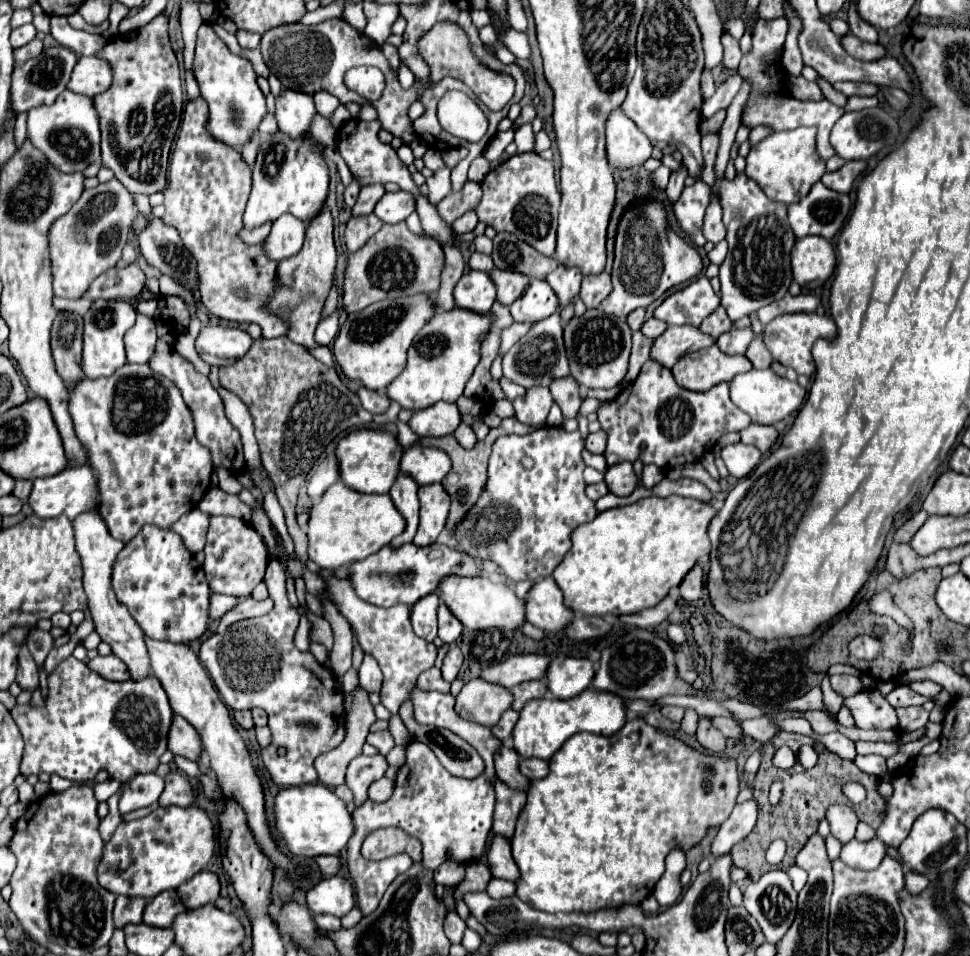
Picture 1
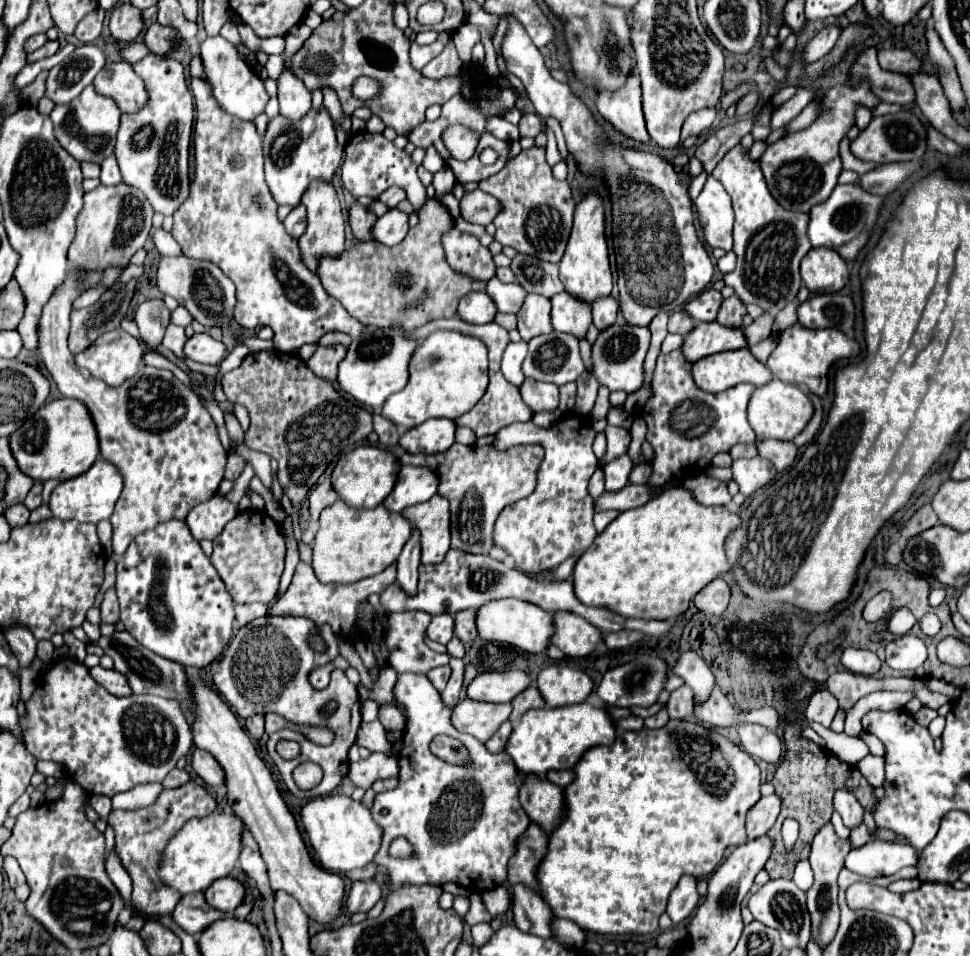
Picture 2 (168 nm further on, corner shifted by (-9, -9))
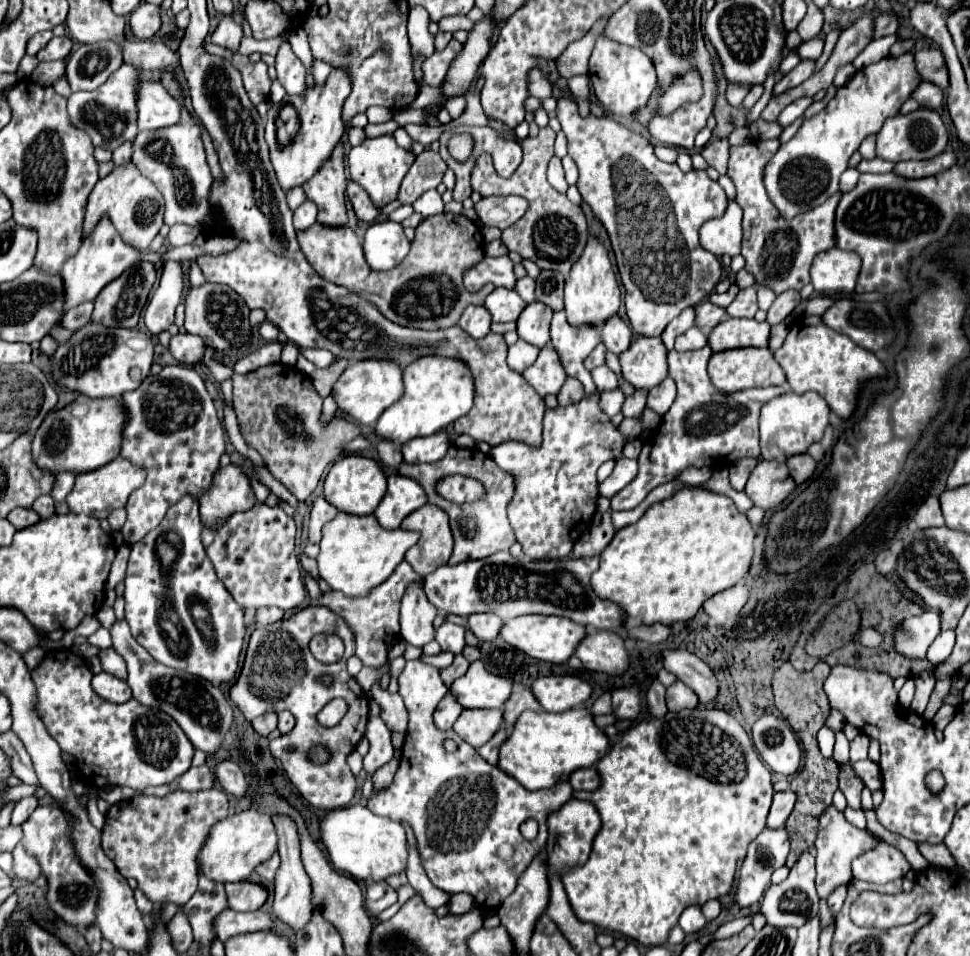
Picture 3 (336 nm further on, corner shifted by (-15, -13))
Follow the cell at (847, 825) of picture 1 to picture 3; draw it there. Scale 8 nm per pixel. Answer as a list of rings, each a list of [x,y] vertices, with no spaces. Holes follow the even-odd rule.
[[[841,765],[843,769],[843,781],[839,783],[839,789],[843,791],[847,805],[853,809],[861,809],[861,789],[863,789],[863,781],[859,781],[853,773],[849,765]]]

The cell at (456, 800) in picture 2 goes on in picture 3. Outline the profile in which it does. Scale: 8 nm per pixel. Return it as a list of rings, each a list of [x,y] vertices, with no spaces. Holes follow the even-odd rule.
[[[419,659],[407,661],[399,677],[399,695],[403,697],[405,707],[409,711],[409,727],[405,733],[401,765],[393,785],[381,791],[379,795],[373,795],[367,807],[375,815],[389,817],[397,823],[407,823],[413,829],[417,841],[415,847],[423,861],[423,869],[437,889],[447,893],[465,891],[473,895],[475,903],[481,909],[497,909],[513,893],[519,877],[525,873],[531,861],[545,849],[543,845],[547,841],[547,815],[559,809],[567,799],[571,799],[573,789],[569,781],[561,781],[551,789],[537,789],[535,793],[531,793],[529,789],[523,789],[523,785],[519,785],[519,781],[515,781],[511,775],[503,773],[499,767],[489,765],[477,753],[477,749],[473,749],[459,735],[455,735],[453,729],[437,729],[433,713],[437,703],[447,695],[447,691],[449,689],[443,685],[439,671],[435,667],[423,665]],[[445,739],[453,739],[459,745],[457,753],[445,753]],[[527,819],[535,819],[539,823],[539,835],[533,841],[523,839],[523,835],[519,833],[519,825]]]

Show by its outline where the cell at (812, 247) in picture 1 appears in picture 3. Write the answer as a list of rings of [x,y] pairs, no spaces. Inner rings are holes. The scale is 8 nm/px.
[[[841,249],[819,253],[811,265],[811,283],[821,295],[853,293],[859,275],[859,257]]]

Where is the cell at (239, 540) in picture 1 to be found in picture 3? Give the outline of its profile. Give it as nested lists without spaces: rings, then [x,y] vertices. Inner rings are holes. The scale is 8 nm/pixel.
[[[257,503],[245,513],[235,513],[215,533],[215,541],[207,547],[207,557],[211,559],[219,581],[227,587],[227,591],[243,609],[259,609],[273,605],[287,611],[303,607],[307,601],[305,585],[301,579],[301,563],[295,555],[295,521],[281,507],[267,507],[265,503]]]

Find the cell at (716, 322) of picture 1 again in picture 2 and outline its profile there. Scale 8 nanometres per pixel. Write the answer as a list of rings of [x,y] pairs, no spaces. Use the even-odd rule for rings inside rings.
[[[731,295],[729,299],[723,301],[719,315],[717,315],[717,321],[723,325],[729,325],[729,327],[741,327],[745,313],[747,313],[747,309],[745,309],[743,301],[739,301],[739,297]]]

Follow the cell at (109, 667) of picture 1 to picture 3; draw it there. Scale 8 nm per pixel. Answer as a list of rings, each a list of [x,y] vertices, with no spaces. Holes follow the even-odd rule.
[[[109,673],[95,675],[91,685],[93,685],[93,691],[99,693],[99,697],[103,697],[107,701],[113,701],[113,703],[125,703],[125,701],[129,701],[133,697],[129,685],[123,679],[113,677]]]

